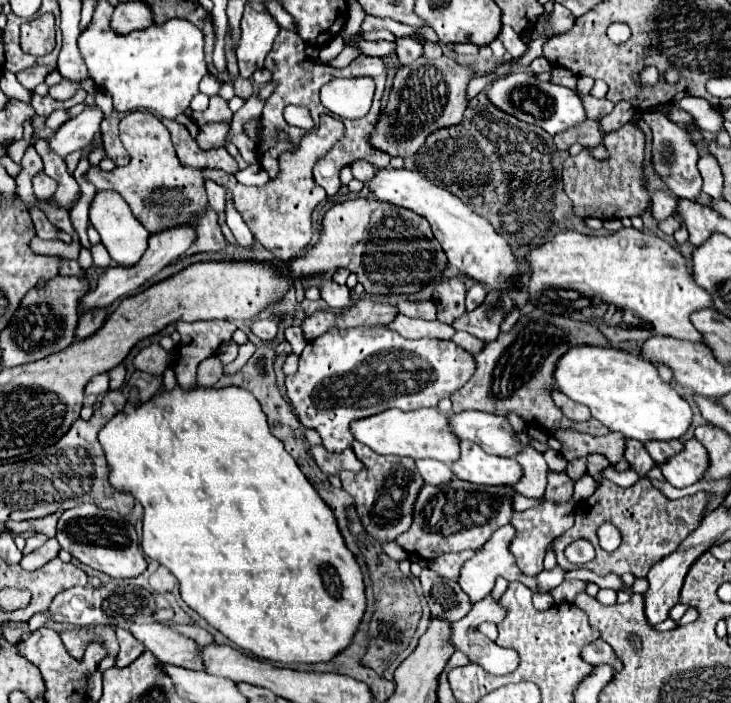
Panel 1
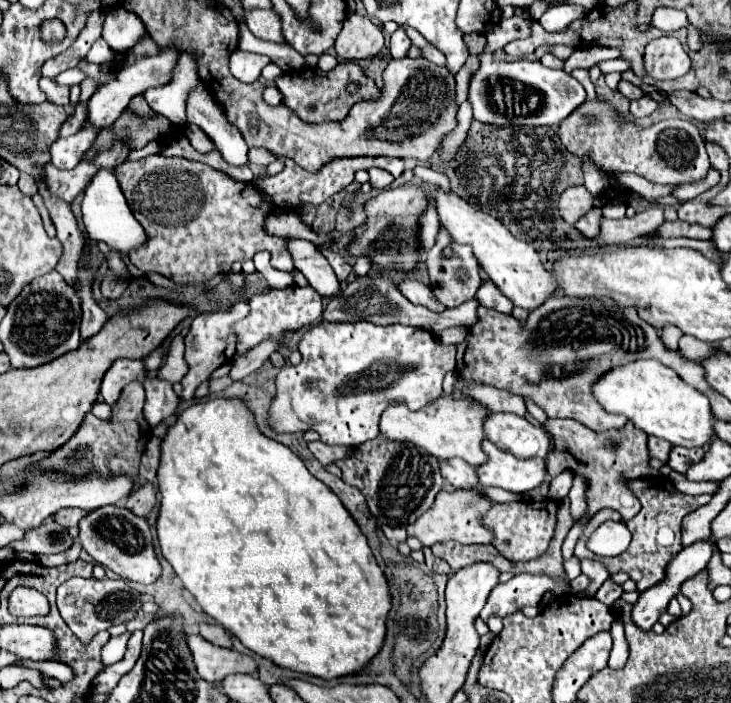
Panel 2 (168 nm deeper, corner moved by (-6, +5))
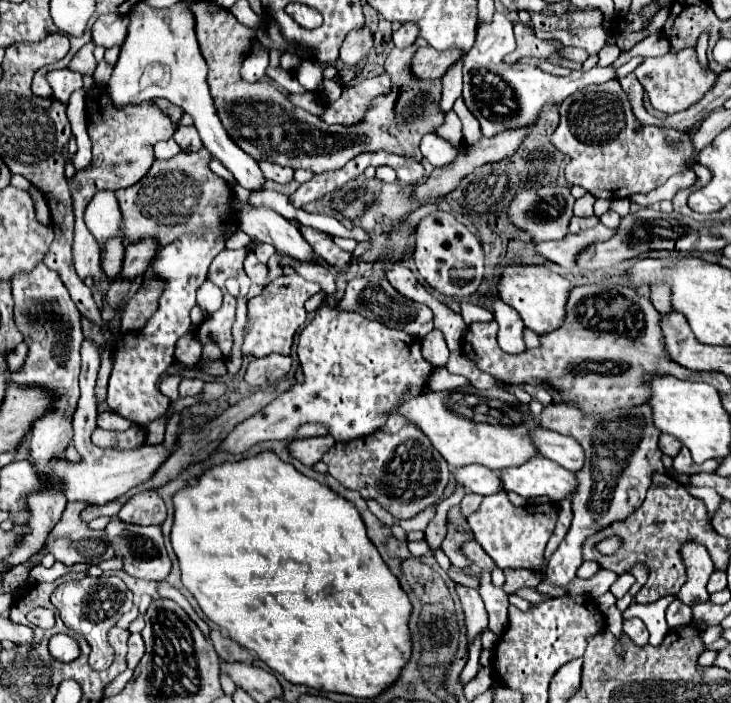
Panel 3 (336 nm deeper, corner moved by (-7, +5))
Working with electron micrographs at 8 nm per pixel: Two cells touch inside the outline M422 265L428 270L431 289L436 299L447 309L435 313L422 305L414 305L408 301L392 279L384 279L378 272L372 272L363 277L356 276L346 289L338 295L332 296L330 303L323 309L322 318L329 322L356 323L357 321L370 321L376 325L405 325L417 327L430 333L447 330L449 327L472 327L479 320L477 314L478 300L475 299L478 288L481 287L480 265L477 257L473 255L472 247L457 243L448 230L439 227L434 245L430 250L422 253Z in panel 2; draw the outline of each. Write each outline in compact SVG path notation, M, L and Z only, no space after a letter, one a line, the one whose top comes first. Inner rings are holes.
M439 227L434 245L430 250L422 253L420 261L428 270L433 295L447 308L459 307L472 300L481 287L480 274L478 274L480 265L477 257L473 255L472 247L457 243L452 235L449 235L448 230L442 227Z
M372 272L363 277L356 276L346 289L341 290L338 295L332 296L330 303L323 309L322 318L329 322L356 323L357 321L370 321L376 325L405 325L417 327L430 333L447 330L449 327L472 327L479 320L477 314L478 300L473 298L459 307L447 308L445 311L435 313L422 305L414 305L408 301L398 286L394 285L392 279L384 279L378 272Z

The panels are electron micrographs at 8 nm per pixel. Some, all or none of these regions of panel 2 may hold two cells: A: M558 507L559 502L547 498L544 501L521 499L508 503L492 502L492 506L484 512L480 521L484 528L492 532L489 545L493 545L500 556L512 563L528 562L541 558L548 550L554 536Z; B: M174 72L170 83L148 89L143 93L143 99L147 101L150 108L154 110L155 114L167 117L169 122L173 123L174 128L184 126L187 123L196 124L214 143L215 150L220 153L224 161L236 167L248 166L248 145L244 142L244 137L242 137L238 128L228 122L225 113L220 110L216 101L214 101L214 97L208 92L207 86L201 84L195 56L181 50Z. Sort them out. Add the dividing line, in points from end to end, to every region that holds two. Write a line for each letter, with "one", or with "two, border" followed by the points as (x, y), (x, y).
A: one
B: two, border (200, 84), (195, 86), (185, 98), (187, 122)

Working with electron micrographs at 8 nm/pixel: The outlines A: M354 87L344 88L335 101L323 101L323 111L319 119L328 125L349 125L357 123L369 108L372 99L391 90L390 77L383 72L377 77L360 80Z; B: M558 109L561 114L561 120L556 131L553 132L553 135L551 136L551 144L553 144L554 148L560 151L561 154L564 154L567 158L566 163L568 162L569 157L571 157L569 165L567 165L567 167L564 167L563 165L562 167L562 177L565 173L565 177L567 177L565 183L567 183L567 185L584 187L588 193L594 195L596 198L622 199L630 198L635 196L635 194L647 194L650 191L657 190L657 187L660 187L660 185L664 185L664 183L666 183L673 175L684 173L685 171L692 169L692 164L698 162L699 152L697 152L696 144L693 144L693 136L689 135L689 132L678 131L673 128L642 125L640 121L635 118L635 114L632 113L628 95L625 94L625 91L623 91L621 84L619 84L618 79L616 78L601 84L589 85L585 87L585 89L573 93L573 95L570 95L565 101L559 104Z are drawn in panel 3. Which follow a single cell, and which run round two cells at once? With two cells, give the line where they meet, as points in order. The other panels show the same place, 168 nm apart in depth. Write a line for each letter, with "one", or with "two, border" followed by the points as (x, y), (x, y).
A: one
B: one

